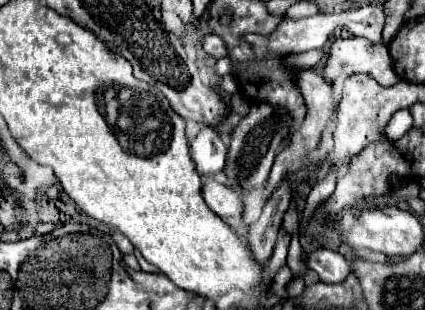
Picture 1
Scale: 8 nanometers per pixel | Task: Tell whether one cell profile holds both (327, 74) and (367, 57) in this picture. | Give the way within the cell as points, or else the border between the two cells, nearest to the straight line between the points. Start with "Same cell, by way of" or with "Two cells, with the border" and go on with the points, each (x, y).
Same cell, by way of (335, 63)

